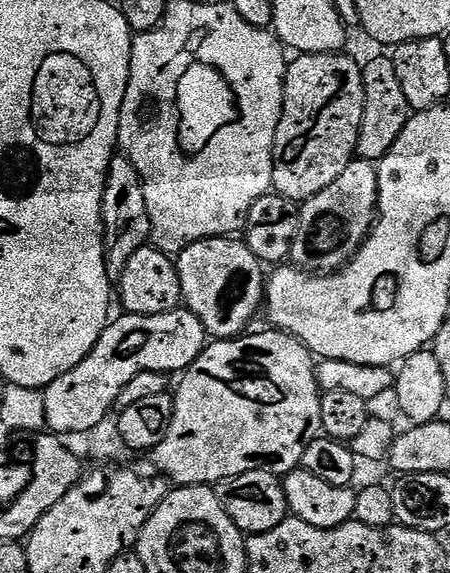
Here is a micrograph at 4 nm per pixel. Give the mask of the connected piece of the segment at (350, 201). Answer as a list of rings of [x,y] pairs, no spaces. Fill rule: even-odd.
[[[356,157],[328,189],[301,204],[300,229],[289,262],[311,273],[333,273],[345,267],[370,236],[377,209],[378,168],[371,160]]]

